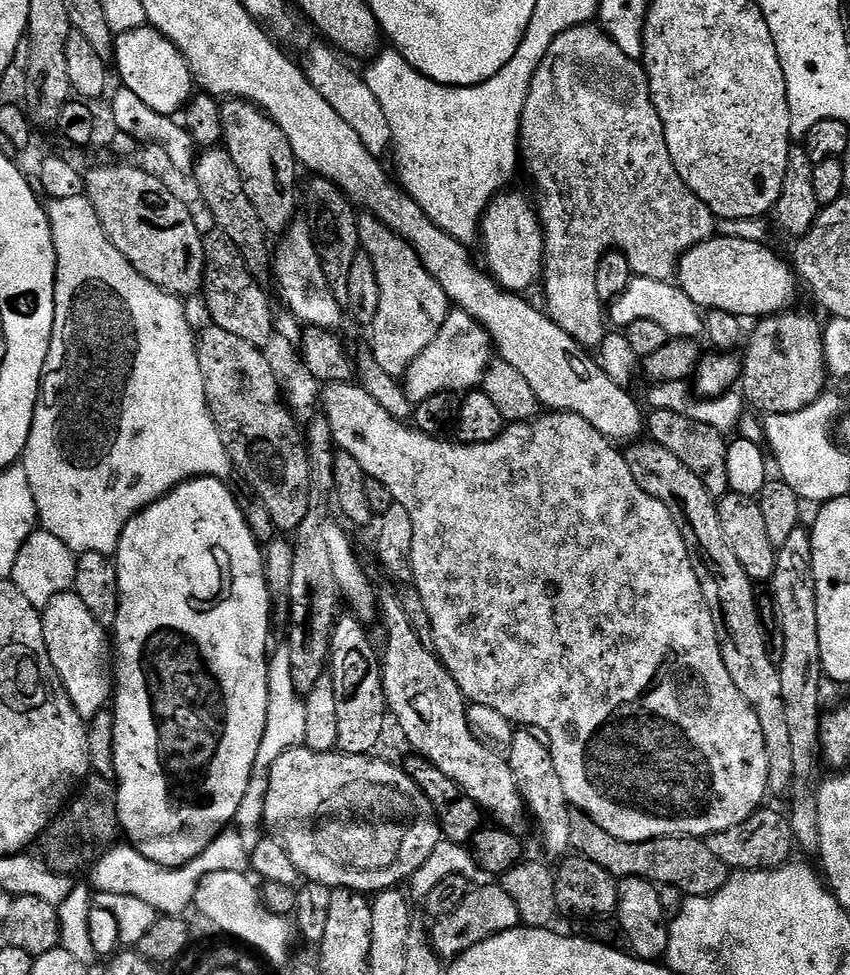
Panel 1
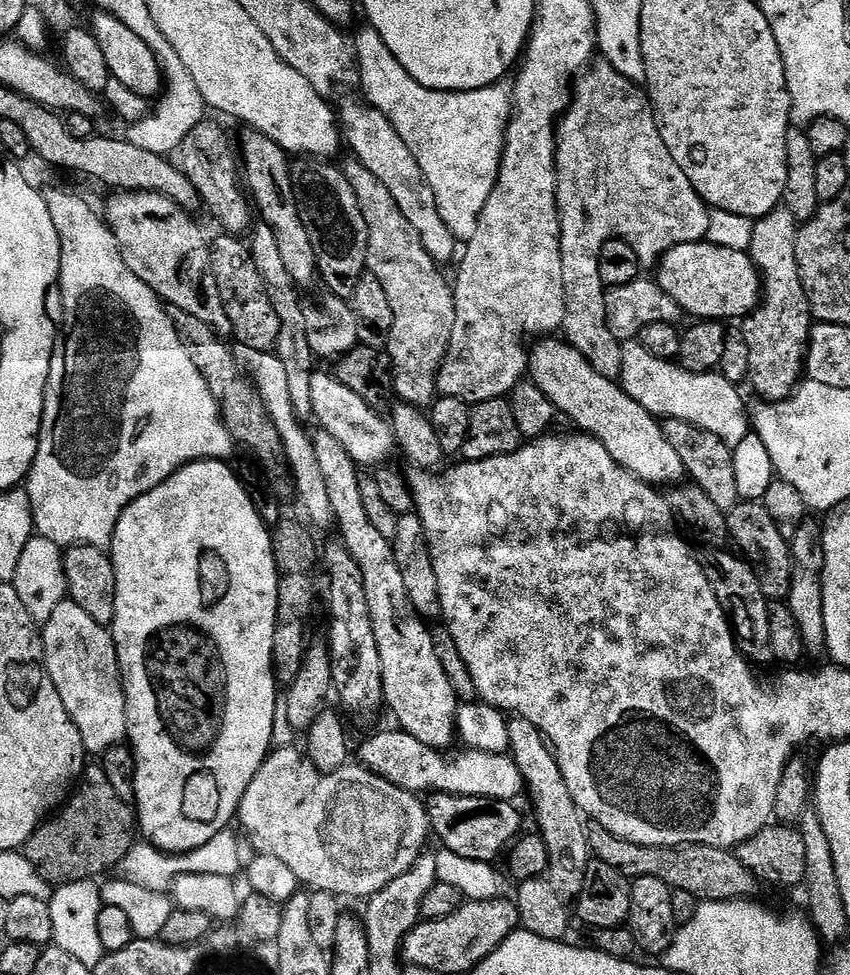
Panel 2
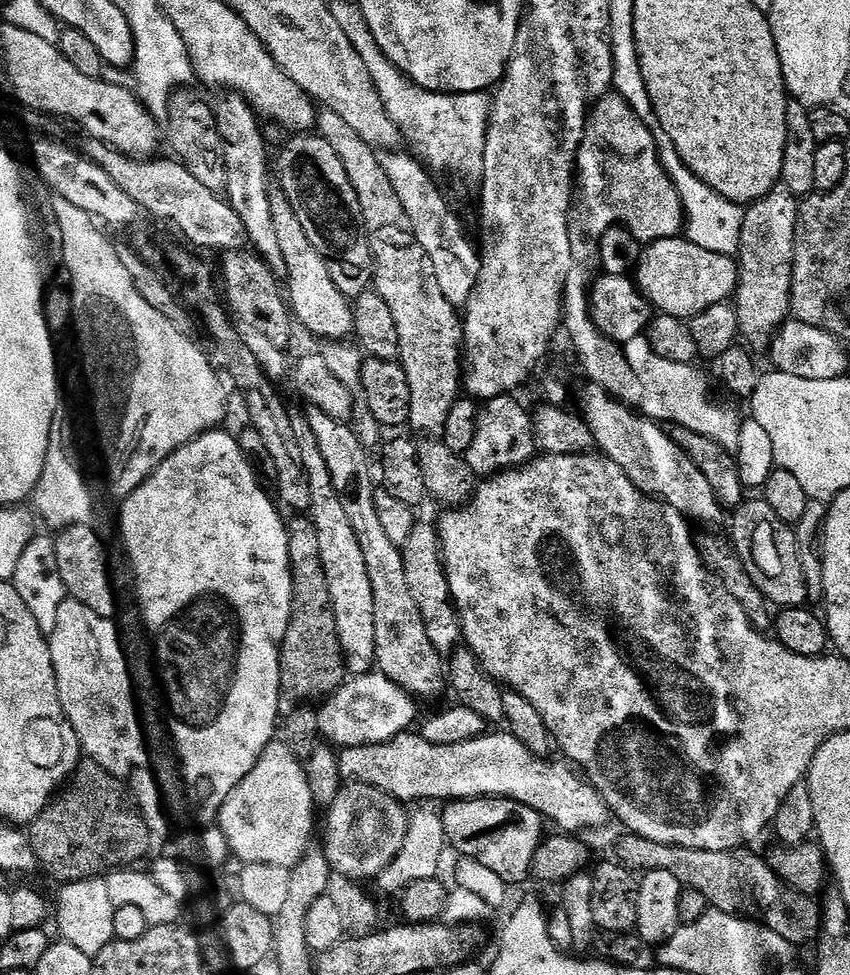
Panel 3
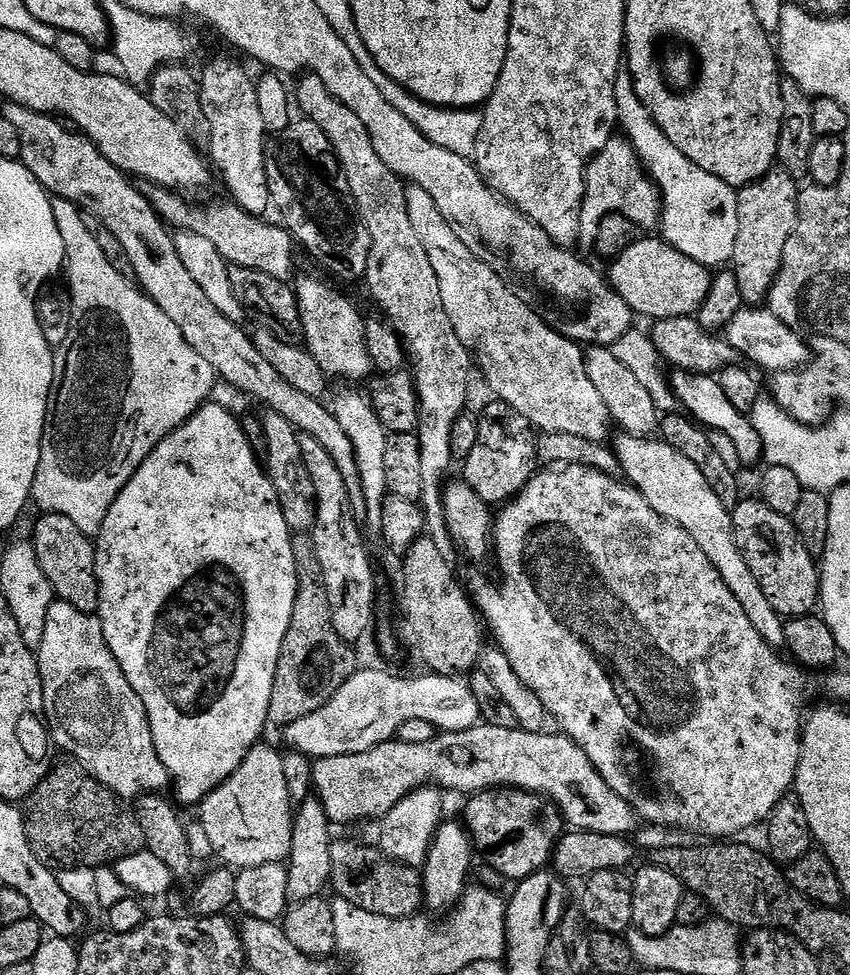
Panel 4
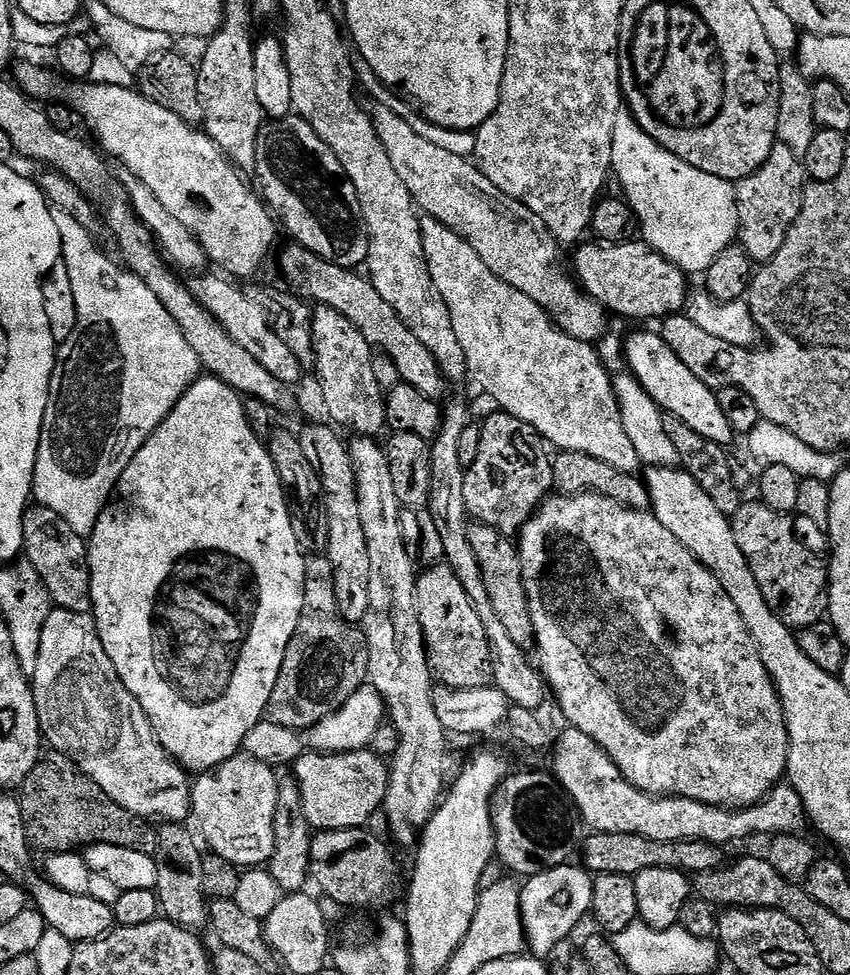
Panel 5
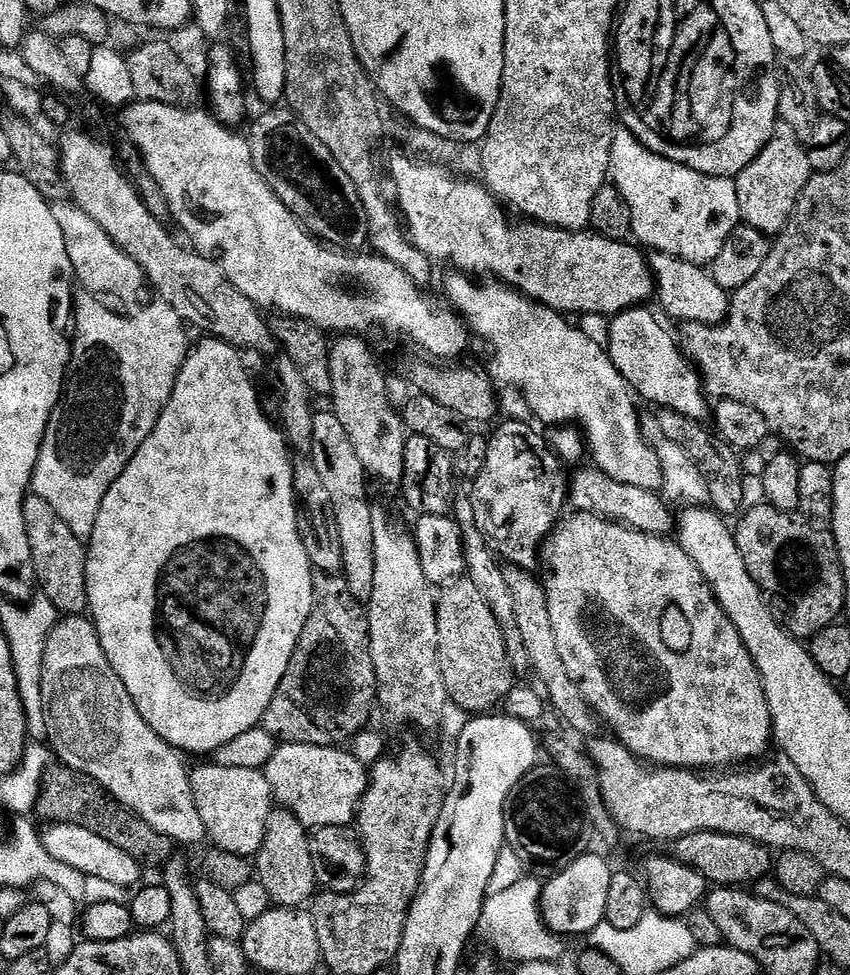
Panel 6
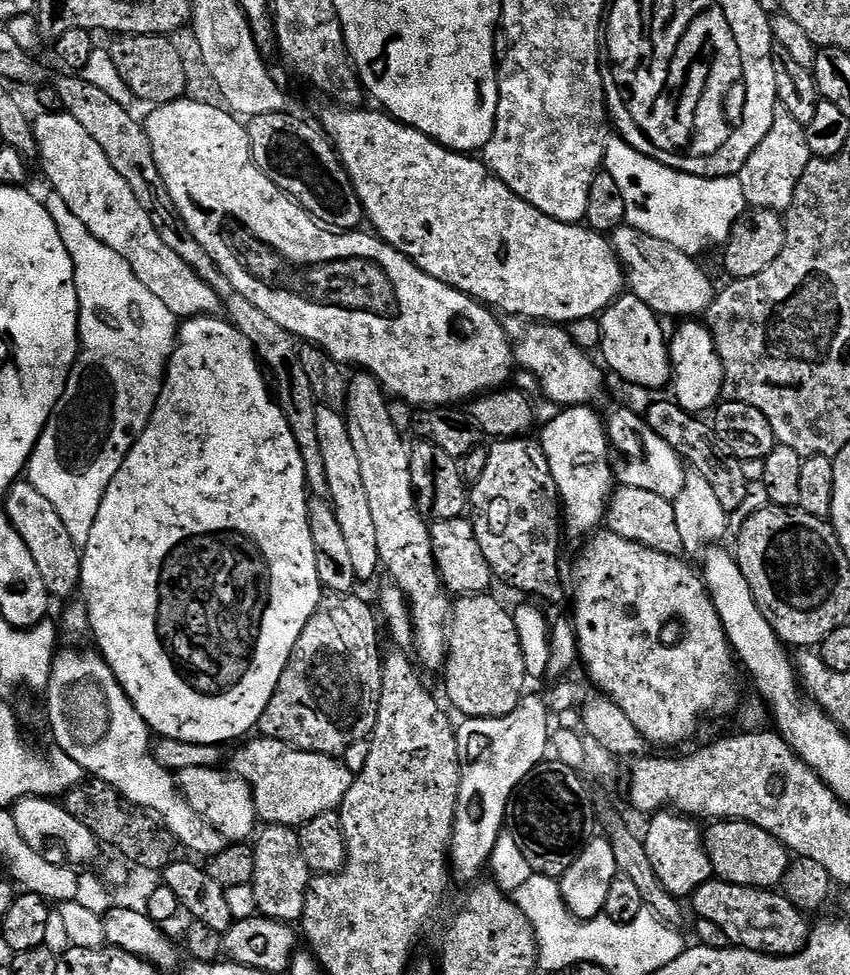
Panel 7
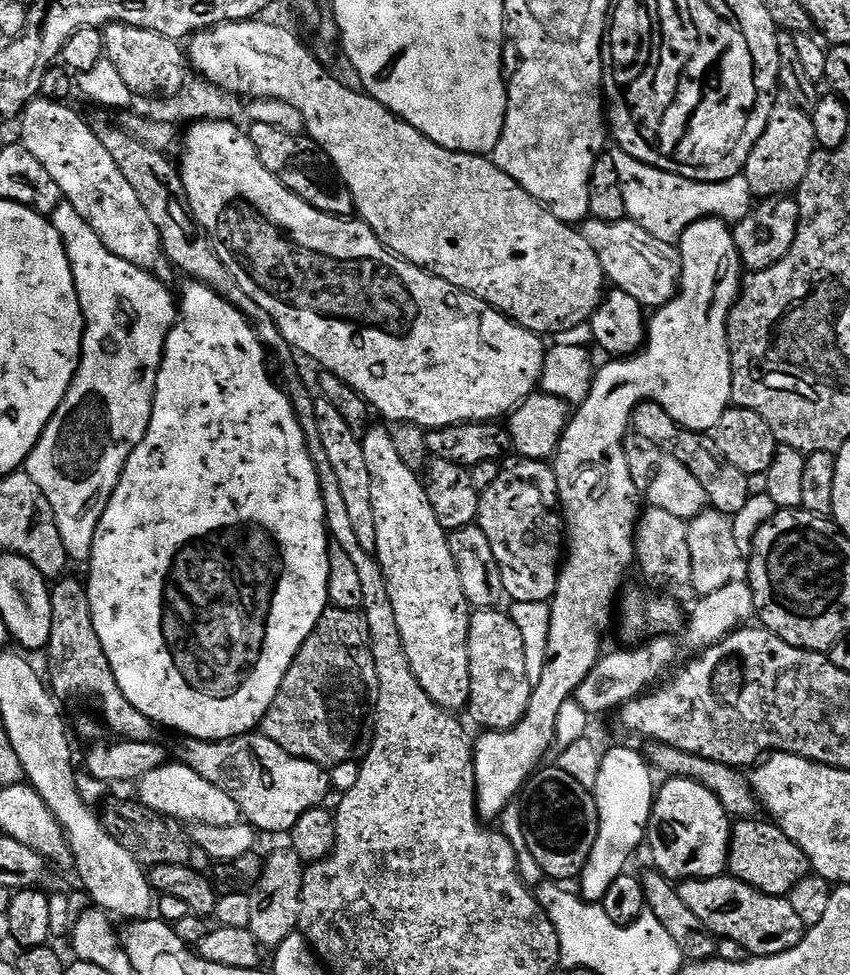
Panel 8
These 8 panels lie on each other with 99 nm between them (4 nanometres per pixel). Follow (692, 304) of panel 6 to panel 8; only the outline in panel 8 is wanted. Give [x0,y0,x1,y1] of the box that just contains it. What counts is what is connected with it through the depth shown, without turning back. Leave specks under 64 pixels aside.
[582,218,680,310]

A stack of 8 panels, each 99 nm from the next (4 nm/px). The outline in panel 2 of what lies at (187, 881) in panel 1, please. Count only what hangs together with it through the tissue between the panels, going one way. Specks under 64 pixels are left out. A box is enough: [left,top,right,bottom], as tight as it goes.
[118,831,242,892]

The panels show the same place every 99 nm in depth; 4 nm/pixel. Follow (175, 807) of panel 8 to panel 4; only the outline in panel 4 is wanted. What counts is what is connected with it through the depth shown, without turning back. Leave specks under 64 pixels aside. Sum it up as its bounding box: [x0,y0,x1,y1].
[199,742,293,869]

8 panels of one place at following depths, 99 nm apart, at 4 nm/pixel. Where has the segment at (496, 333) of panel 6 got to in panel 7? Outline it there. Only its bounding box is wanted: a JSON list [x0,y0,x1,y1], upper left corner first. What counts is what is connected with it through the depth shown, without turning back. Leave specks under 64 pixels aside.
[503,316,687,501]

